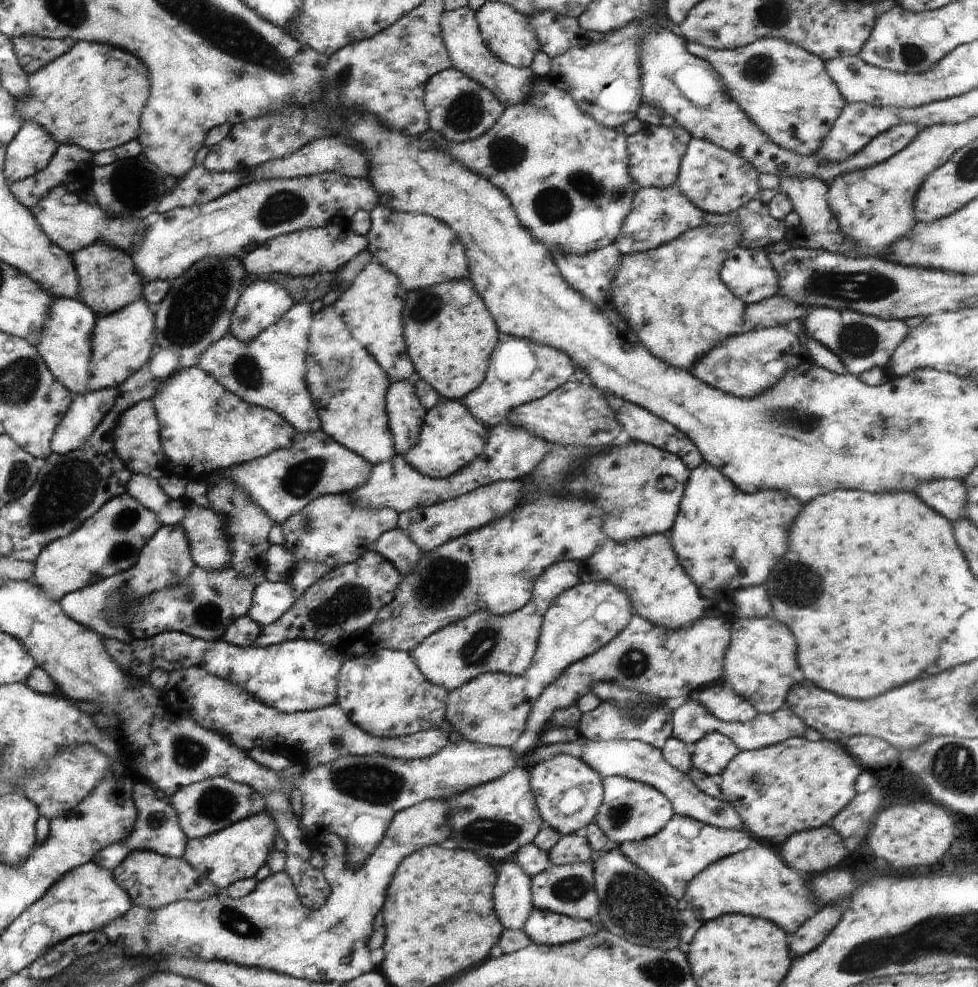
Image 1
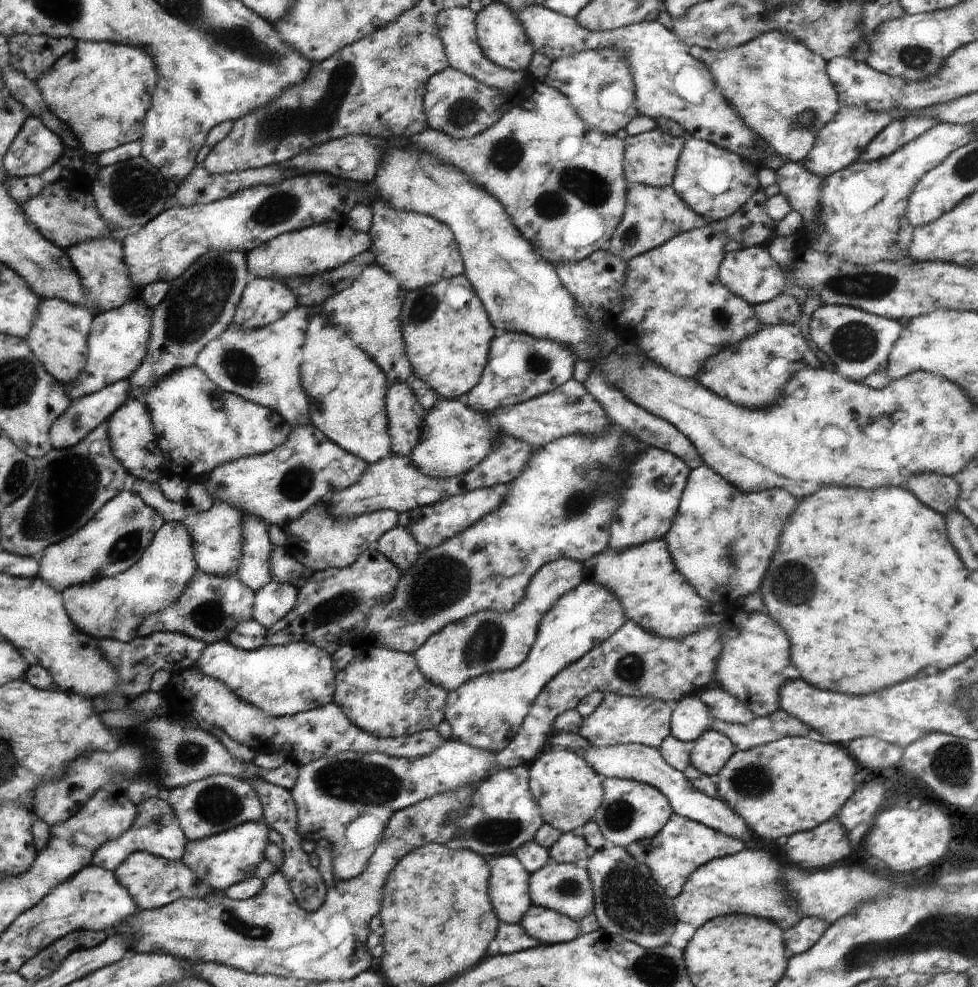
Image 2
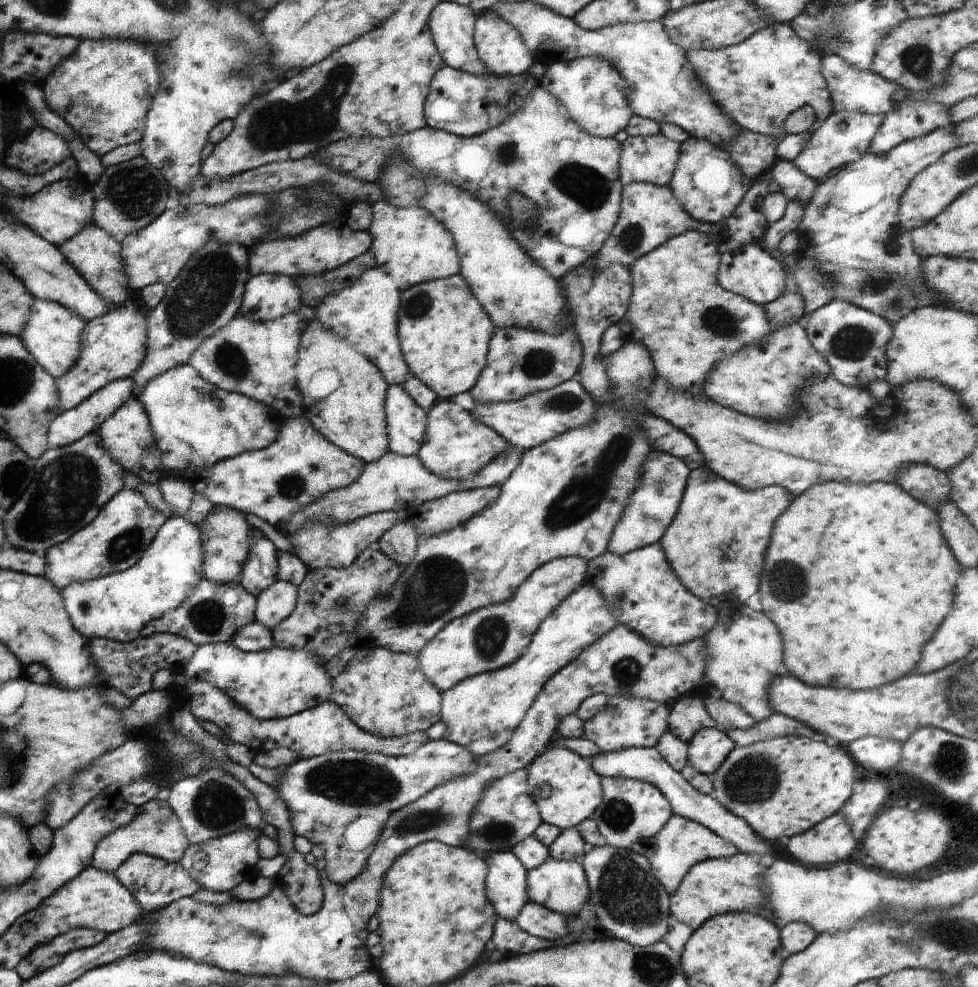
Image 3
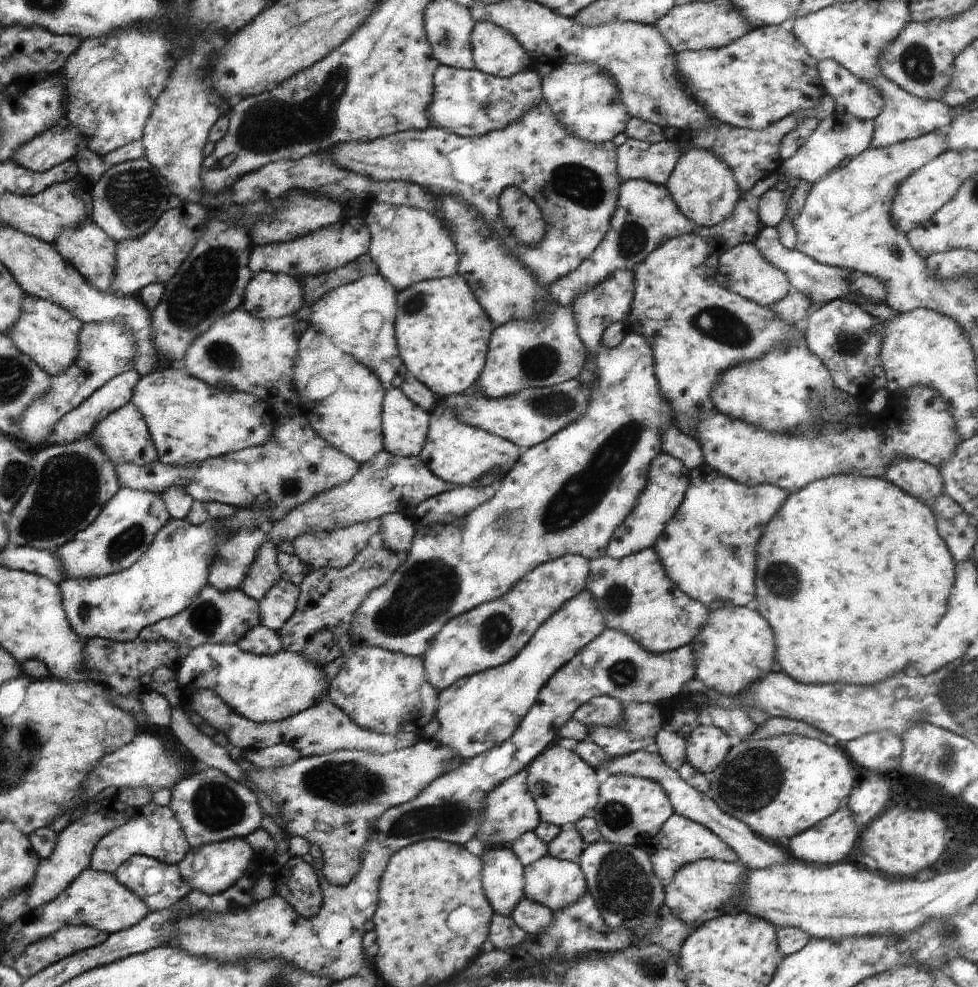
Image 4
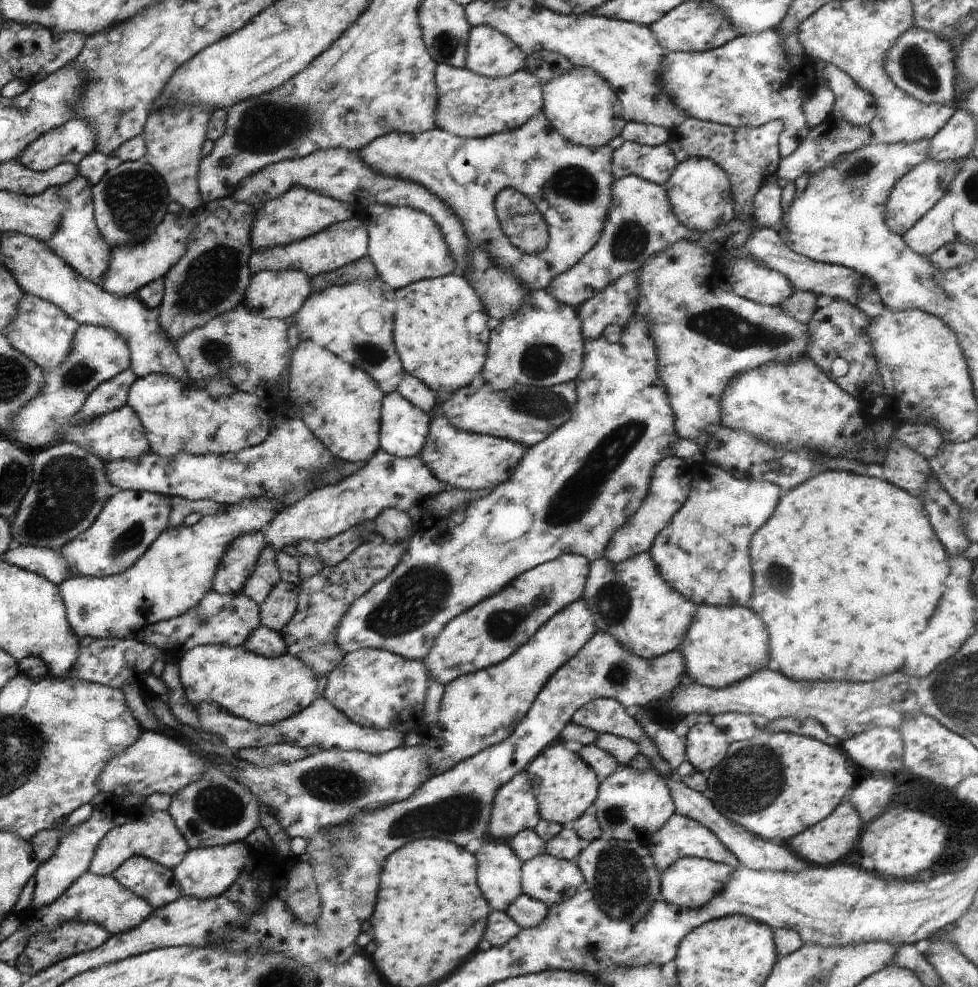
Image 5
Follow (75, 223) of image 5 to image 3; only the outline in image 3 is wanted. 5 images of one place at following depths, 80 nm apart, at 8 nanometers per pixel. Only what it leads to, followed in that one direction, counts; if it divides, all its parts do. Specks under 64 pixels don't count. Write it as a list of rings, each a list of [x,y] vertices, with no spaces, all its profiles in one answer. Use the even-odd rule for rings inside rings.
[[[96,224],[87,226],[87,229],[81,230],[75,237],[60,245],[59,249],[63,251],[68,262],[75,266],[75,269],[83,275],[84,280],[104,298],[110,307],[122,306],[126,300],[129,300],[126,286],[120,286],[122,272],[124,272],[122,258],[120,258],[120,250],[123,248],[120,248],[120,244],[103,228]]]

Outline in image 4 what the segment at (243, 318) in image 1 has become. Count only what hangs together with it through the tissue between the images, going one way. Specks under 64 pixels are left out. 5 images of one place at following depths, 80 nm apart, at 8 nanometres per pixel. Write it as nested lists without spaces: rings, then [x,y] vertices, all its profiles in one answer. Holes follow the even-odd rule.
[[[260,271],[247,284],[241,307],[259,319],[294,315],[307,307],[300,279],[284,273]]]

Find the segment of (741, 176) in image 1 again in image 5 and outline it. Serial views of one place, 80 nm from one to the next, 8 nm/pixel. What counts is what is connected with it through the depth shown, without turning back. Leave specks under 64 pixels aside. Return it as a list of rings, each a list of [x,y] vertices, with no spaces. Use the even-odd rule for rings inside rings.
[[[688,157],[677,163],[664,185],[673,213],[688,229],[704,232],[732,220],[734,201],[728,175],[712,159]]]

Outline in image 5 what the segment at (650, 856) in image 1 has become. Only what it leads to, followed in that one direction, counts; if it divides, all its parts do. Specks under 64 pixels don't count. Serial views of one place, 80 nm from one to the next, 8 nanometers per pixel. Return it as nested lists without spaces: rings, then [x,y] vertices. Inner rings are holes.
[[[674,813],[659,831],[652,835],[652,844],[648,846],[656,868],[660,873],[664,873],[669,866],[672,866],[682,857],[698,857],[708,859],[717,863],[724,863],[733,869],[740,866],[739,860],[728,850],[718,837],[698,821]]]

